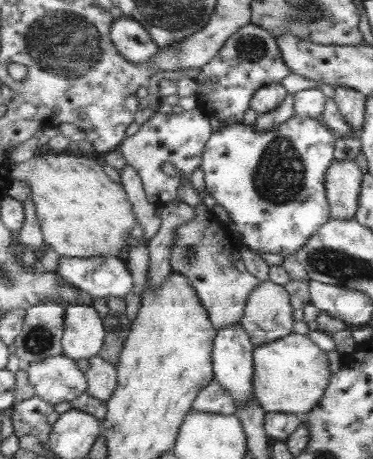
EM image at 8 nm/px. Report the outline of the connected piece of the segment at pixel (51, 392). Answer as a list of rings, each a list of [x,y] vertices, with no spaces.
[[[68,355],[48,357],[24,365],[38,396],[52,405],[72,402],[89,390],[89,377]]]

